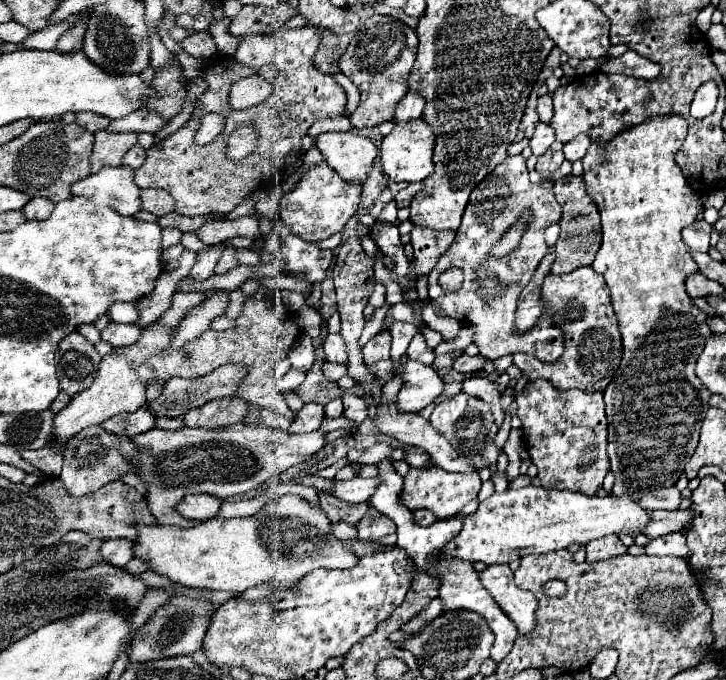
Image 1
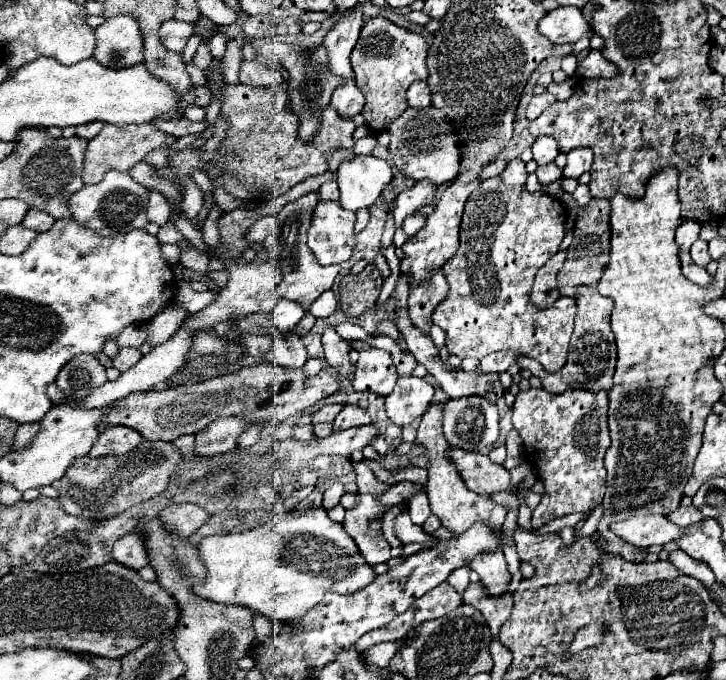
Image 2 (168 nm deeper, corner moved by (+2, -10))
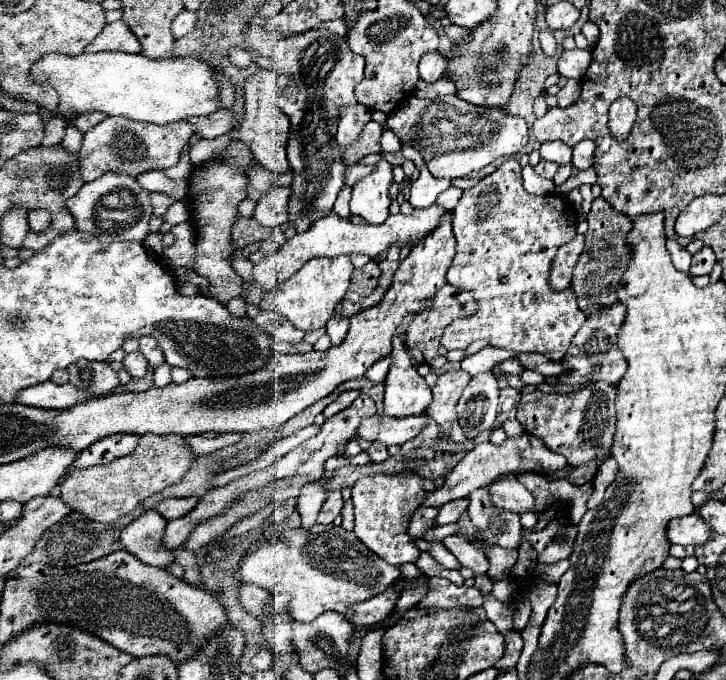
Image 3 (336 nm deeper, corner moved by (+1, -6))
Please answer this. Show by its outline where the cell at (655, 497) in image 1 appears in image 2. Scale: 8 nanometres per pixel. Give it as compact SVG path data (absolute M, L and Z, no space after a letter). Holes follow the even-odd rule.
M679 505L675 511L669 511L667 519L669 519L671 523L679 523L679 527L687 527L687 525L693 525L693 523L701 521L703 515L701 515L701 513L697 511L697 507L693 507L693 505L689 505L689 507Z

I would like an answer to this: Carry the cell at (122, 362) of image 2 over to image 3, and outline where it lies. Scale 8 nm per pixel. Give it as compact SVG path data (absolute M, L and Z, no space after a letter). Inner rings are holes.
M140 351L128 353L122 363L124 363L124 369L130 373L132 379L142 379L146 375L146 371L148 371L148 363L146 363L146 359L144 359L144 355Z

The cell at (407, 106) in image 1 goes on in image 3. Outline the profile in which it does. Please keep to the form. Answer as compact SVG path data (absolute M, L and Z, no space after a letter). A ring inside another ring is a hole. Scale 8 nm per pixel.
M430 51L430 53L422 55L420 77L430 83L438 81L442 77L442 73L446 71L446 63L448 63L448 57L442 51Z

